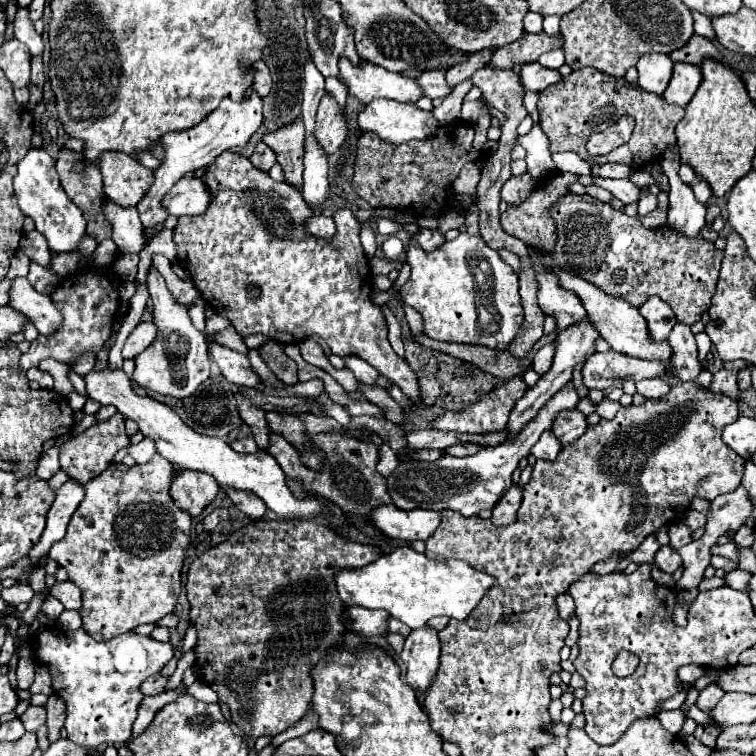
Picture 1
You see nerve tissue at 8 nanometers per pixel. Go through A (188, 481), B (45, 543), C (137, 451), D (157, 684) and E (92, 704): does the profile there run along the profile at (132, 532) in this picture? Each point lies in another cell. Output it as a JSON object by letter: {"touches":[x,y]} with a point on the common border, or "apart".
{"A":{"touches":[176,504]},"B":{"touches":[68,522]},"C":{"touches":[147,461]},"D":"apart","E":{"touches":[104,640]}}

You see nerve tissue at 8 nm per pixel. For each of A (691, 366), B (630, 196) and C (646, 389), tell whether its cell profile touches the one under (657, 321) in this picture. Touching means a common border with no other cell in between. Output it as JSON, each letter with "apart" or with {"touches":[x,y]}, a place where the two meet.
{"A":{"touches":[671,330]},"B":"apart","C":"apart"}

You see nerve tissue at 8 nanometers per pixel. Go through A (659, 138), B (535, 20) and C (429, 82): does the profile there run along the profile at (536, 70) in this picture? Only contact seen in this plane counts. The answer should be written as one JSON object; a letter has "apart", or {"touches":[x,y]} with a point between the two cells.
{"A":{"touches":[551,85]},"B":"apart","C":"apart"}

